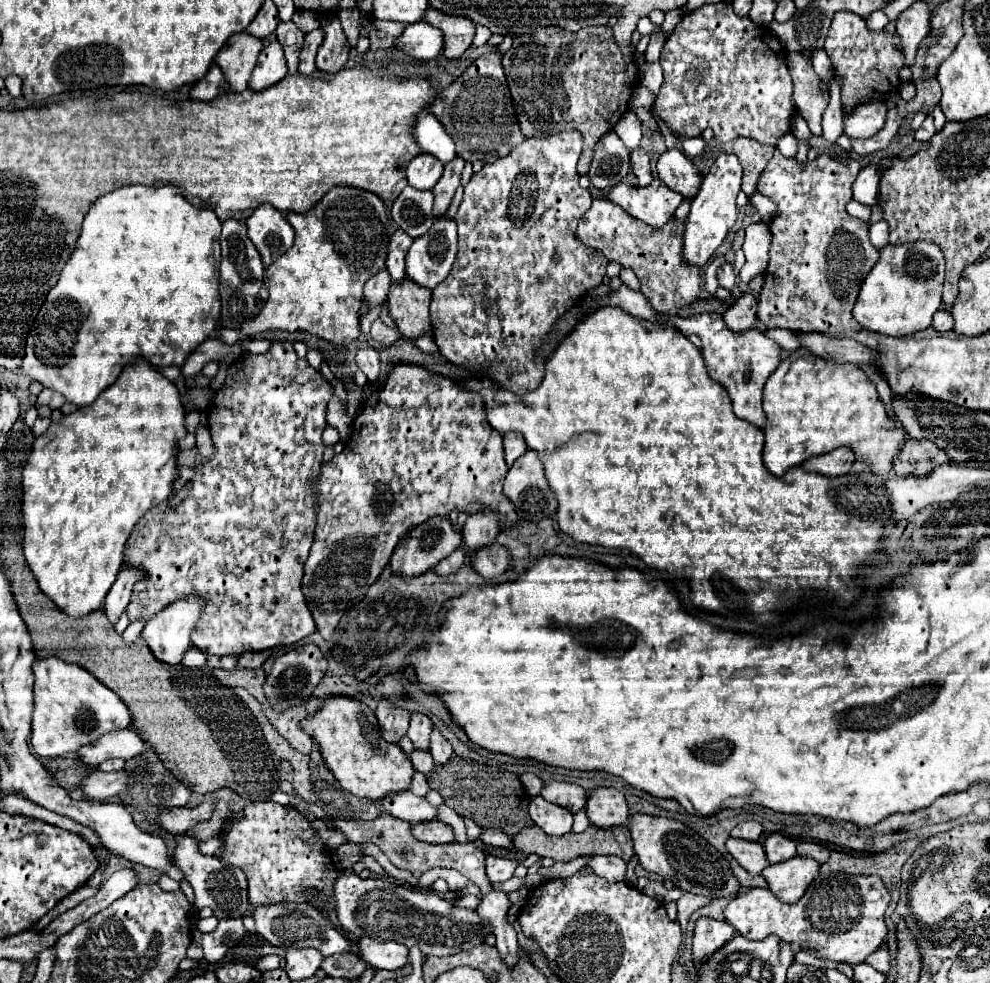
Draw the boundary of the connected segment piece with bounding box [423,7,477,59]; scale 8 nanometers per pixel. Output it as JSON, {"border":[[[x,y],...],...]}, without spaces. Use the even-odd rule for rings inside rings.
{"border":[[[429,7],[423,21],[431,23],[431,25],[435,25],[435,27],[439,27],[443,31],[443,35],[445,35],[443,55],[449,57],[449,59],[461,57],[465,53],[465,49],[473,43],[477,25],[473,21],[467,21],[465,17],[439,13],[437,9]]]}

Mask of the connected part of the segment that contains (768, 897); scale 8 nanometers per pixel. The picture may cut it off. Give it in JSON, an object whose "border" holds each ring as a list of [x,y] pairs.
{"border":[[[819,875],[805,895],[793,903],[781,903],[769,889],[747,889],[739,893],[725,905],[725,921],[735,927],[735,931],[751,941],[761,941],[767,935],[777,935],[779,939],[797,945],[801,949],[815,951],[817,955],[837,961],[857,965],[863,963],[869,953],[883,945],[887,935],[887,925],[883,921],[885,909],[891,901],[881,877],[877,875]]]}

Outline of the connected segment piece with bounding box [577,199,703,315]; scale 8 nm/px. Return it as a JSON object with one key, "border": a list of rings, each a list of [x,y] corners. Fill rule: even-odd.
{"border":[[[595,199],[591,209],[579,219],[577,239],[589,247],[601,251],[607,259],[617,261],[621,267],[633,269],[639,277],[639,291],[647,297],[649,305],[657,313],[677,315],[679,309],[695,303],[701,293],[701,269],[689,265],[683,259],[683,229],[685,221],[671,219],[663,229],[643,225],[643,221],[631,217],[619,205],[607,199]]]}

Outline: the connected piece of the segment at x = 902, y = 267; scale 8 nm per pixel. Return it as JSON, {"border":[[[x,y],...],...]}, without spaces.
{"border":[[[917,241],[915,245],[889,245],[881,249],[881,259],[861,285],[853,317],[865,329],[889,337],[905,337],[927,329],[933,313],[941,307],[943,269],[943,253],[929,241]]]}

